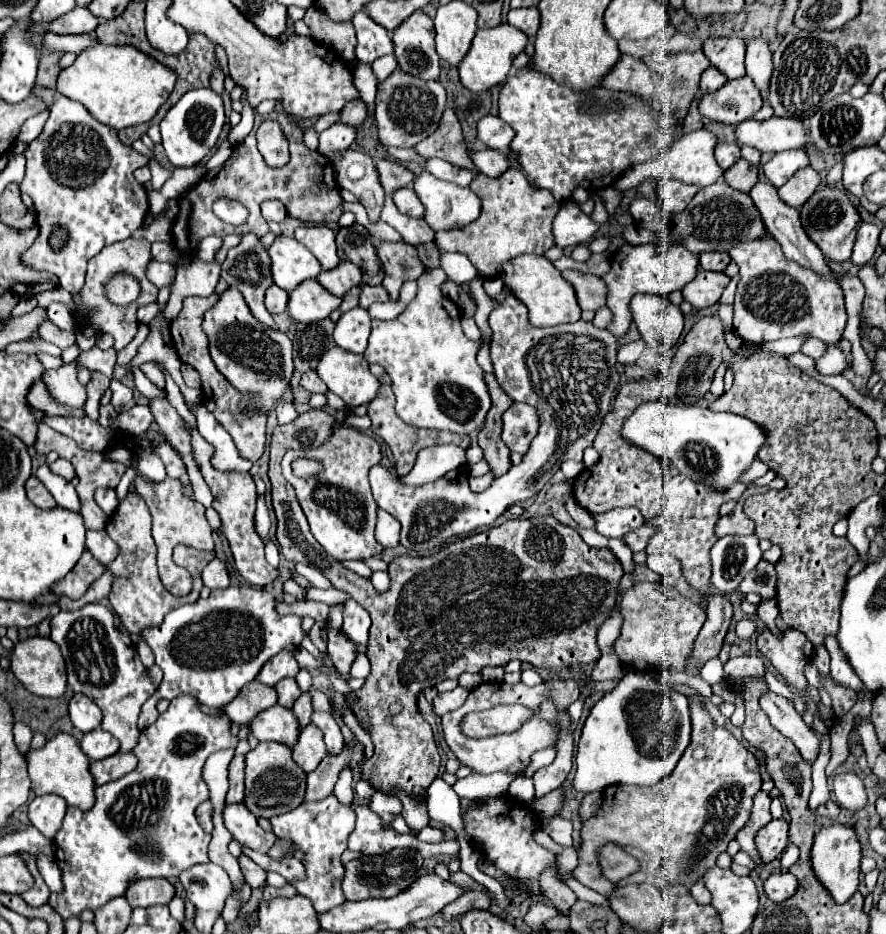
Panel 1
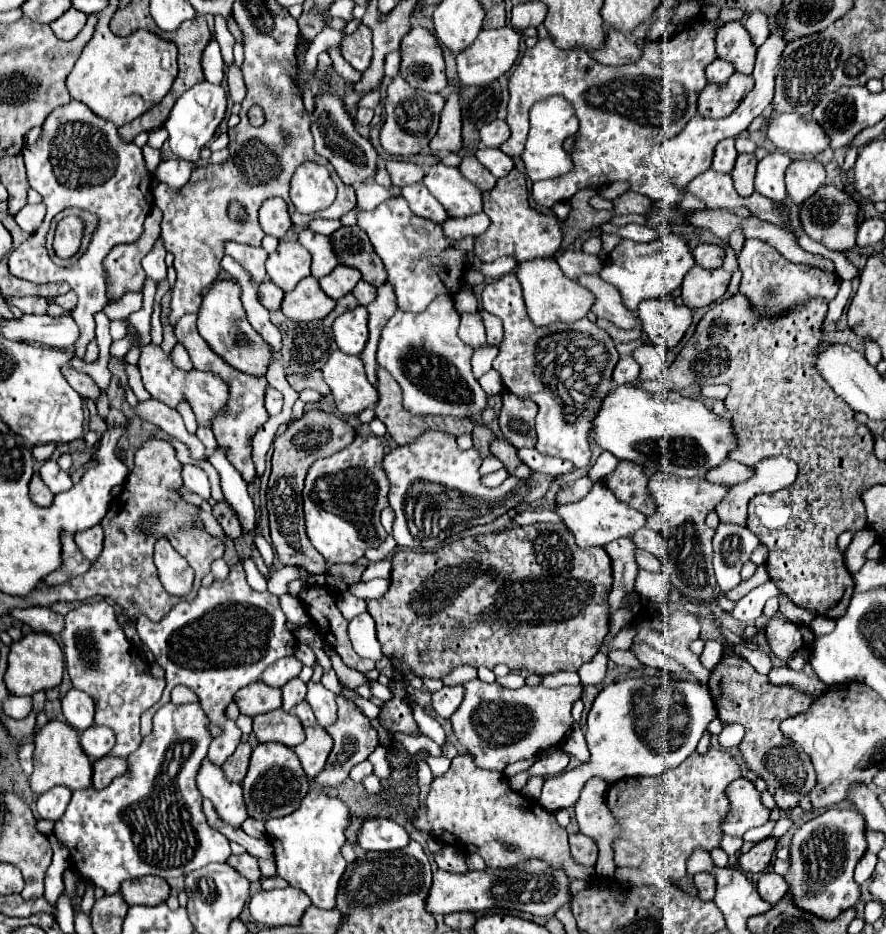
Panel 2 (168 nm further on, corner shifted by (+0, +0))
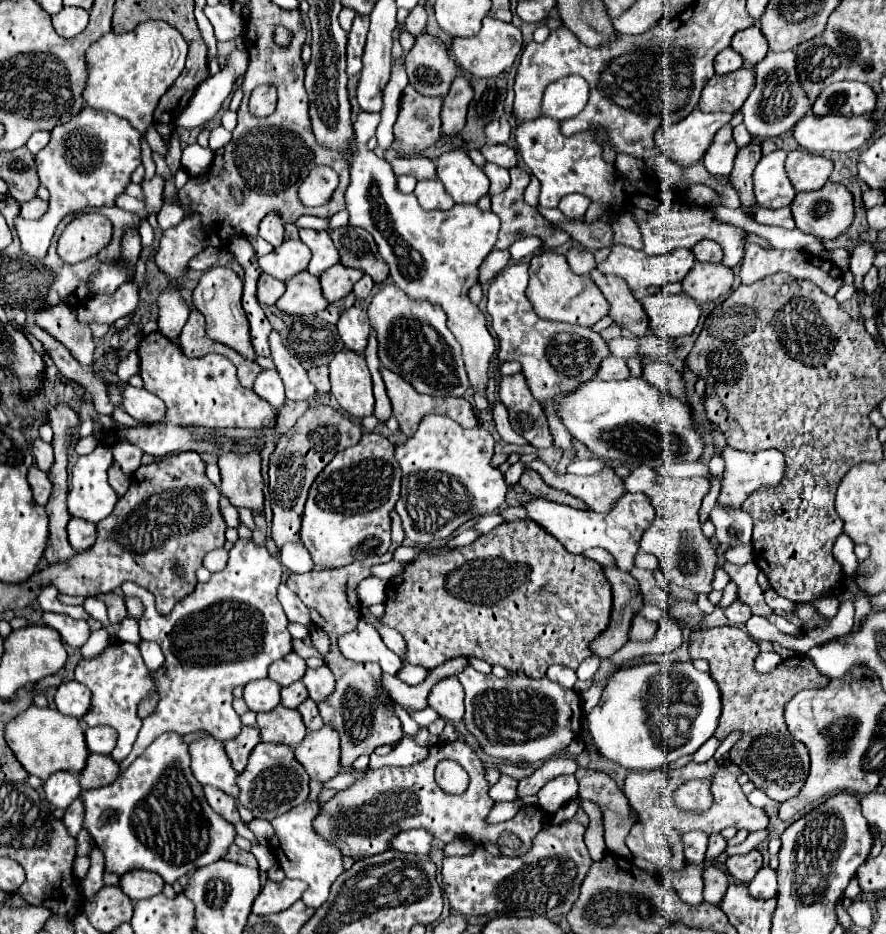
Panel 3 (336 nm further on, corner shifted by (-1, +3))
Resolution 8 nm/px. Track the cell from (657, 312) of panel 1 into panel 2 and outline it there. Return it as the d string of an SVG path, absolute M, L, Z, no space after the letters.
M646 299L638 305L638 317L642 331L646 331L654 347L674 347L692 323L692 309L688 309L686 305L676 305L672 299Z

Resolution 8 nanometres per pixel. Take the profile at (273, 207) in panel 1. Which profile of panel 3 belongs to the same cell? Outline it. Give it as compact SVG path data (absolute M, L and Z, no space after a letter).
M269 212L259 224L259 236L265 238L275 248L283 242L283 230L285 230L283 228L283 218L279 216L279 212Z

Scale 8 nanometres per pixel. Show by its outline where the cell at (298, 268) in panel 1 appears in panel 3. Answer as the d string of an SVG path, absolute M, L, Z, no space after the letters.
M285 240L271 254L261 256L259 266L263 272L271 274L273 278L287 282L291 276L307 270L309 260L311 260L311 252L301 240Z

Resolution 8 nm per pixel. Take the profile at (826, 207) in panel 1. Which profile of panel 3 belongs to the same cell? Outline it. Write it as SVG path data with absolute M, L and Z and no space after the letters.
M827 182L821 190L815 192L799 192L791 202L791 212L797 228L805 234L817 236L821 240L833 240L847 232L853 222L853 194L835 182Z

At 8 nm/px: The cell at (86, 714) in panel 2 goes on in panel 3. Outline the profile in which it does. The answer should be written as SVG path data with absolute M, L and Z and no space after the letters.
M75 680L73 682L63 682L57 688L55 704L57 704L57 710L61 714L83 718L83 714L87 714L87 710L89 710L89 702L91 702L89 688L85 688L83 684L79 684Z

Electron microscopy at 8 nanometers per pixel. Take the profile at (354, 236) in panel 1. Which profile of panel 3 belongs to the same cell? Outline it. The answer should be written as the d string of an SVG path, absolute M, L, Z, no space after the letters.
M355 226L335 228L331 232L331 240L335 242L341 254L343 266L363 270L373 278L373 282L385 282L389 278L387 262L379 256L375 240L371 240L367 230Z

